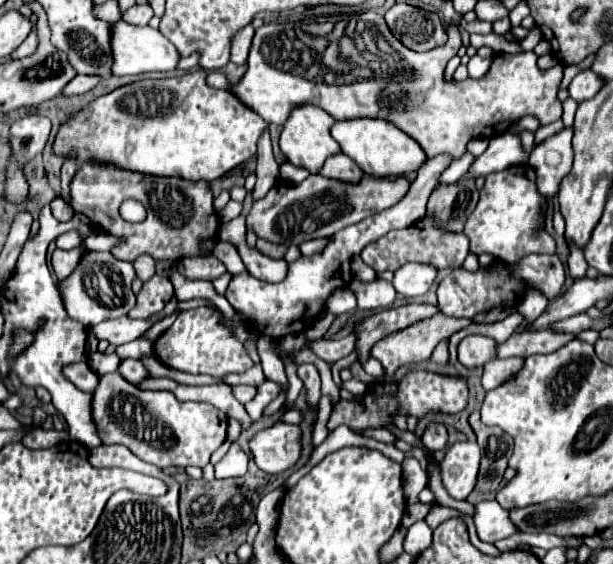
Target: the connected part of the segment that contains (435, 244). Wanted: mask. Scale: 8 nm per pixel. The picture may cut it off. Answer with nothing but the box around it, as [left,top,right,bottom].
[361,219,469,273]

